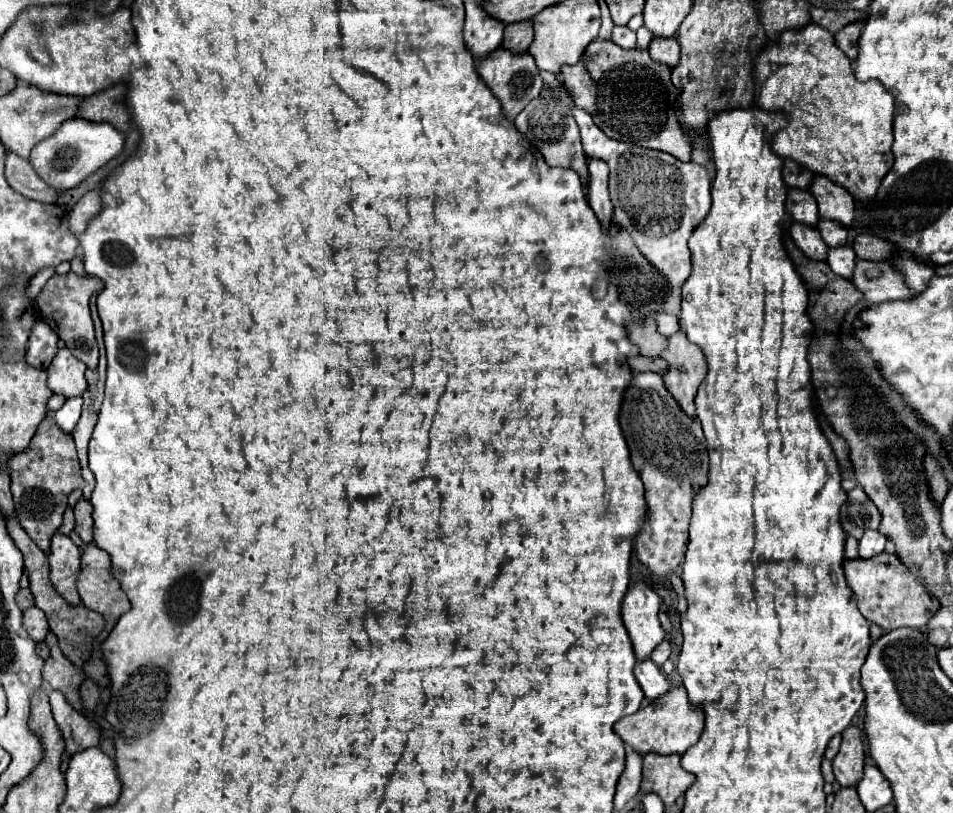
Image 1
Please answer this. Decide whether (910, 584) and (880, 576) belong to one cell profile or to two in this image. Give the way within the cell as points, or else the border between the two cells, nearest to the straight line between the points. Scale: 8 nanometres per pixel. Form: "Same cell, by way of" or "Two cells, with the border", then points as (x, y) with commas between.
Same cell, by way of (896, 575)

